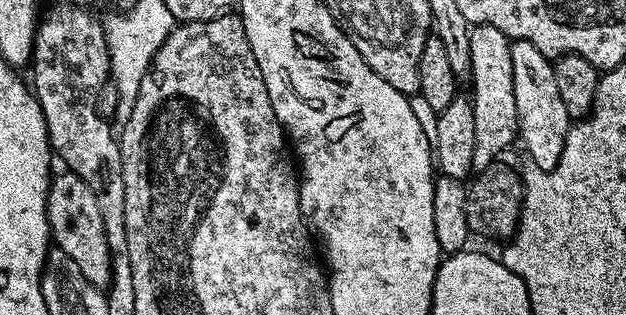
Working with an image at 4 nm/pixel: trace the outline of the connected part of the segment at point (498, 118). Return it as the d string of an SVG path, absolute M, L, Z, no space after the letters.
M478 24L471 28L470 34L470 68L471 68L471 101L473 103L473 117L475 119L475 147L473 151L473 160L471 171L473 174L487 170L489 165L496 163L496 160L500 157L499 154L503 153L513 142L516 143L519 135L519 119L517 118L517 100L513 93L513 60L512 60L512 41L508 37L498 30L495 26L489 26L488 24Z

